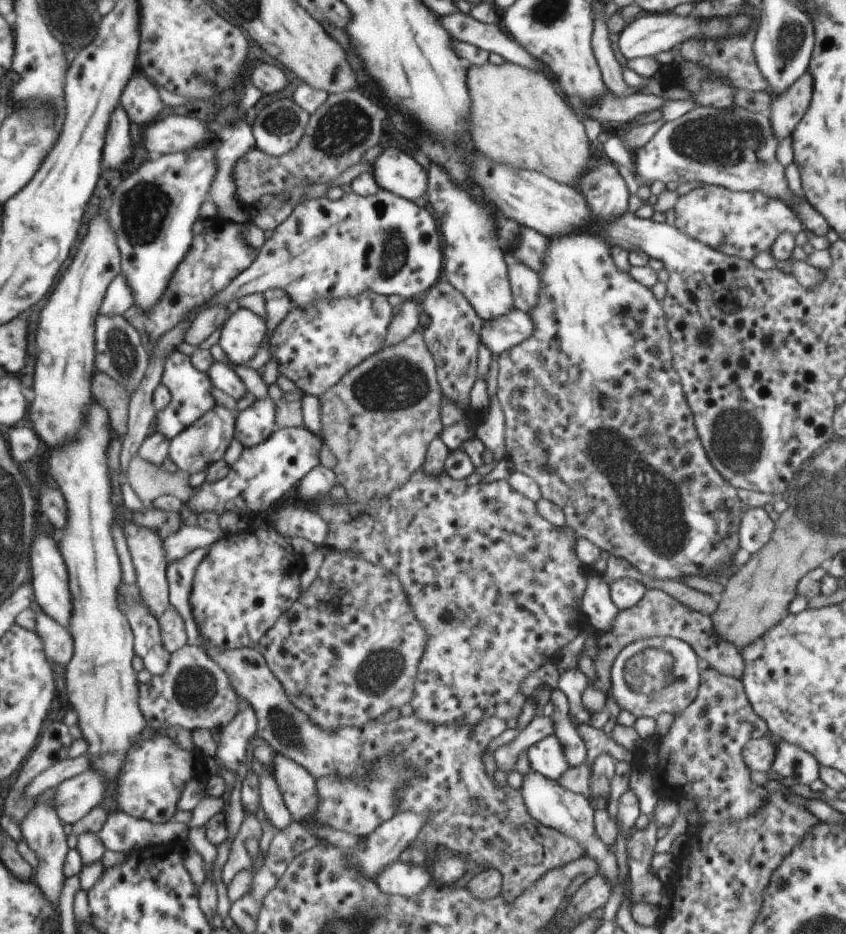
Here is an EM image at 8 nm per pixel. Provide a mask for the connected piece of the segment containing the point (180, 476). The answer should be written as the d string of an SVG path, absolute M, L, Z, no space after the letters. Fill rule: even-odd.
M140 454L134 456L130 462L126 481L148 508L153 506L156 498L166 494L176 496L185 503L189 503L196 496L189 474L181 470L172 474L166 467L152 464Z

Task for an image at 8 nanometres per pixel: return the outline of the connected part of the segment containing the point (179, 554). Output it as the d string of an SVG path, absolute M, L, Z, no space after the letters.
M184 525L180 532L165 539L168 560L174 564L186 558L194 550L210 548L224 535L222 527L217 530L208 530L196 525Z

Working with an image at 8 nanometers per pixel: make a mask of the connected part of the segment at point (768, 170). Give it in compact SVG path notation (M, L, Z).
M736 105L728 109L697 106L683 116L665 122L649 144L636 151L634 172L638 181L645 184L651 184L655 180L664 182L670 189L682 186L684 182L694 182L694 186L702 182L720 184L733 191L762 192L762 194L782 200L792 208L806 230L816 236L826 236L830 226L824 216L806 200L804 195L798 196L790 188L785 176L785 166L778 162L778 156L776 156L778 146L780 146L780 141L773 128L769 112L753 113Z

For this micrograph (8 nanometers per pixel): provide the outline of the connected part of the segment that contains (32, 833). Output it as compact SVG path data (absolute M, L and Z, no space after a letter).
M38 802L38 806L22 822L24 836L40 858L40 866L38 870L35 870L36 880L45 894L49 896L50 902L58 907L60 907L60 898L62 898L62 892L69 879L64 868L66 868L66 860L68 860L71 849L68 846L68 834L64 830L64 825L65 822L58 814L57 808L48 802Z

